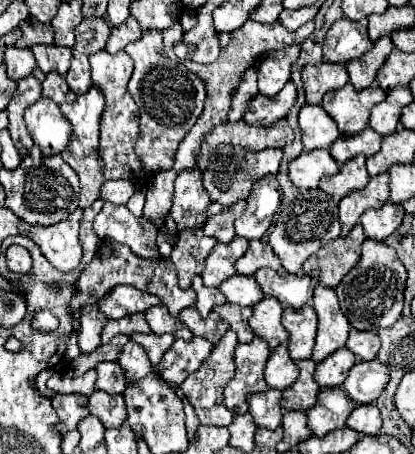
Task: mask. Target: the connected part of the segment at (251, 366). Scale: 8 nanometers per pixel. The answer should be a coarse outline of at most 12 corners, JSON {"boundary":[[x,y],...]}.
{"boundary":[[254,338],[234,352],[236,376],[224,404],[248,412],[248,396],[266,392],[268,342]]}

